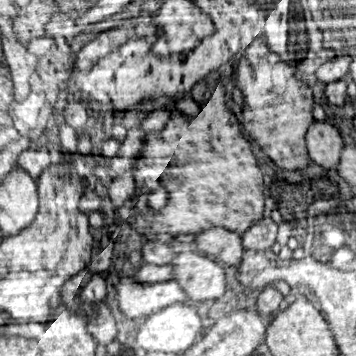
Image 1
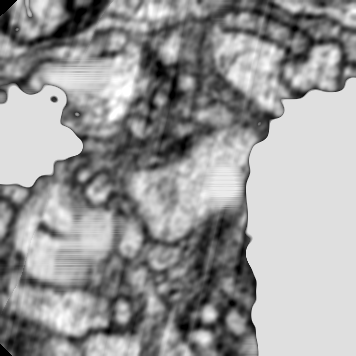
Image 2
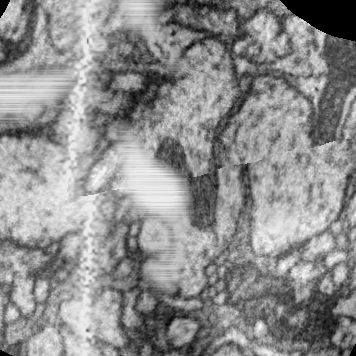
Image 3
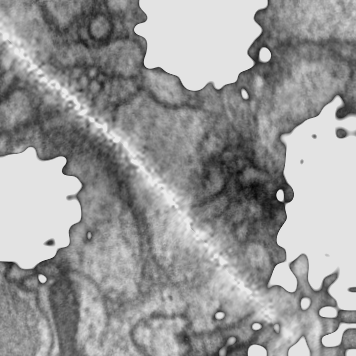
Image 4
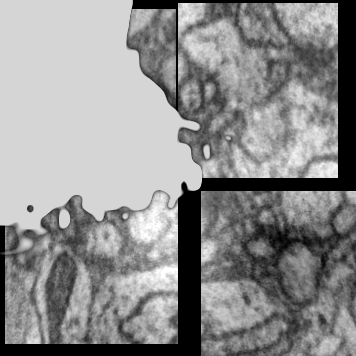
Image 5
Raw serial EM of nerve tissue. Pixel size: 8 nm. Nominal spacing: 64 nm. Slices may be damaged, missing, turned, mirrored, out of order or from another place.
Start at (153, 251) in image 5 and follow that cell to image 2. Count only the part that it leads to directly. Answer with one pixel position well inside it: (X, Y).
(218, 114)

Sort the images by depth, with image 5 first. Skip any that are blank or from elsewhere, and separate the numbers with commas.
5, 2, 1, 4, 3

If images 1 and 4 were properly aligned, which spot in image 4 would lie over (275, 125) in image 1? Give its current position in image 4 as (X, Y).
(95, 214)

